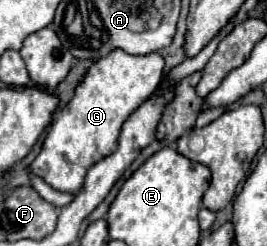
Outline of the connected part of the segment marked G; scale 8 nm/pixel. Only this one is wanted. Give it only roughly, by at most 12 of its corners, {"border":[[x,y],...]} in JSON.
{"border":[[158,52],[94,60],[32,172],[80,192],[162,74]]}

